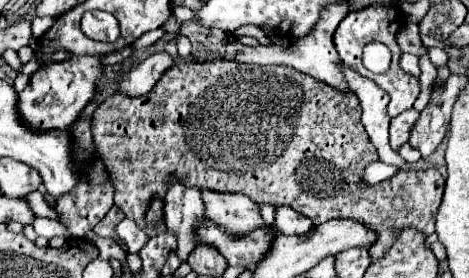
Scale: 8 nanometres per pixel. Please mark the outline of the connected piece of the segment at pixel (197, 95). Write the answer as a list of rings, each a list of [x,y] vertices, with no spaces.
[[[175,39],[168,41],[164,50],[174,59],[174,66],[162,74],[146,96],[126,98],[114,94],[94,112],[94,144],[110,168],[116,188],[116,206],[112,206],[102,222],[94,226],[98,236],[112,238],[122,246],[122,250],[126,250],[122,240],[116,236],[116,224],[124,218],[124,214],[126,218],[136,220],[148,236],[162,234],[164,228],[148,228],[144,224],[144,216],[154,198],[164,202],[170,176],[190,188],[230,194],[240,192],[258,204],[290,206],[302,216],[308,216],[316,226],[332,218],[364,222],[379,235],[369,250],[372,260],[378,260],[388,251],[402,228],[418,228],[424,234],[434,232],[434,218],[444,192],[444,178],[436,168],[398,170],[392,178],[374,188],[358,188],[362,168],[368,162],[378,160],[378,152],[374,144],[370,144],[360,122],[356,96],[338,96],[338,92],[334,92],[328,84],[286,66],[236,64],[228,60],[194,64],[190,56],[178,60]]]

